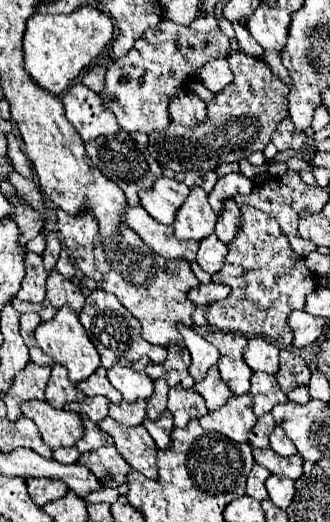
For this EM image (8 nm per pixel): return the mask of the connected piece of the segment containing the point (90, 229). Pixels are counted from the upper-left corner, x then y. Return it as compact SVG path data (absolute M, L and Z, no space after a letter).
M57 210L57 224L59 224L59 232L63 236L65 246L69 248L71 258L75 260L77 268L93 278L95 282L103 280L103 274L97 272L95 268L95 236L99 232L97 228L97 220L85 212L79 216L71 216L67 212Z

